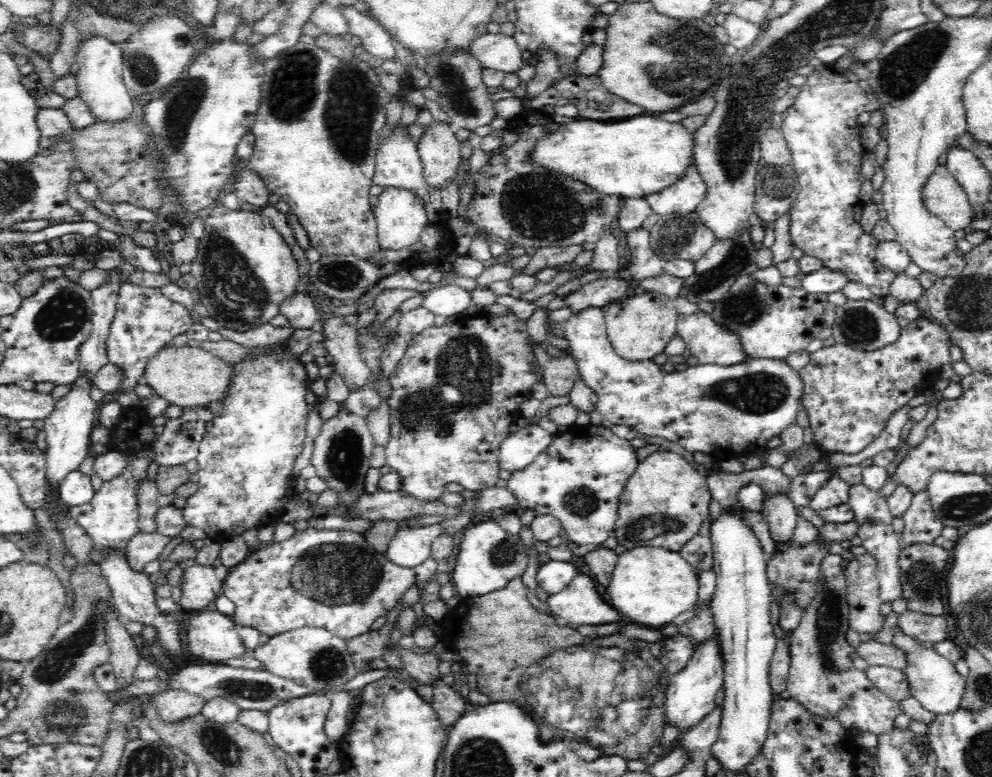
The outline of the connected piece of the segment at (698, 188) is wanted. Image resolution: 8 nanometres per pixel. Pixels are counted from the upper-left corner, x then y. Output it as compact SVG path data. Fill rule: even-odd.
M689 163L680 179L662 190L645 195L644 199L650 205L652 213L664 216L695 211L706 191L706 183L699 171L694 163Z

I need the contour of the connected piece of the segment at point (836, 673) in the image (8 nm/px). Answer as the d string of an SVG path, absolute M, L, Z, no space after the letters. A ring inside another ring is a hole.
M846 554L824 556L822 560L822 582L814 584L817 594L808 608L798 628L790 633L790 672L786 690L789 698L799 702L810 714L824 720L837 720L853 734L852 730L878 734L894 726L894 719L901 712L899 701L880 692L868 680L865 671L854 668L850 652L852 646L846 638L849 628L849 606L847 584L840 563Z

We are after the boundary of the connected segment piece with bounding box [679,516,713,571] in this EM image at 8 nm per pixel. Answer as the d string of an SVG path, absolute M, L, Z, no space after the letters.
M708 516L703 520L702 529L695 537L692 537L679 553L695 569L704 571L713 569L713 546L711 541L711 523Z

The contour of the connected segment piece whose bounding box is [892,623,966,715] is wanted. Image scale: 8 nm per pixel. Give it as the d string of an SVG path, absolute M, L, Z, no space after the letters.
M898 623L892 626L893 642L905 656L904 672L909 680L909 693L926 710L934 714L948 714L961 706L961 700L965 692L965 677L961 676L954 667L954 663L944 658L935 647L922 646L920 641L906 636L900 630Z

